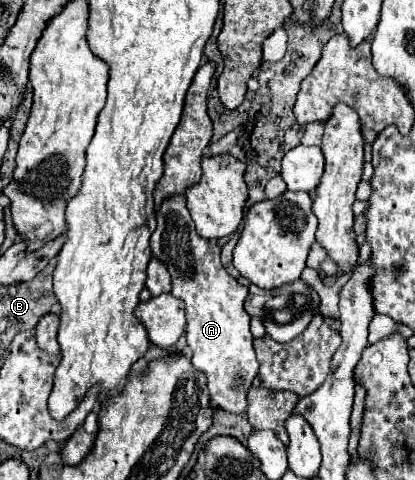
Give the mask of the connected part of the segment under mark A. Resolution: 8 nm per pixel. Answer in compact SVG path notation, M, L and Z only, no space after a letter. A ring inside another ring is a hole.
M184 196L164 200L156 212L156 230L150 236L152 256L166 264L172 276L170 294L186 304L186 338L192 364L206 374L212 402L230 414L246 412L246 394L258 374L258 360L252 348L250 316L244 310L246 288L238 284L220 262L220 248L212 240L196 236Z

